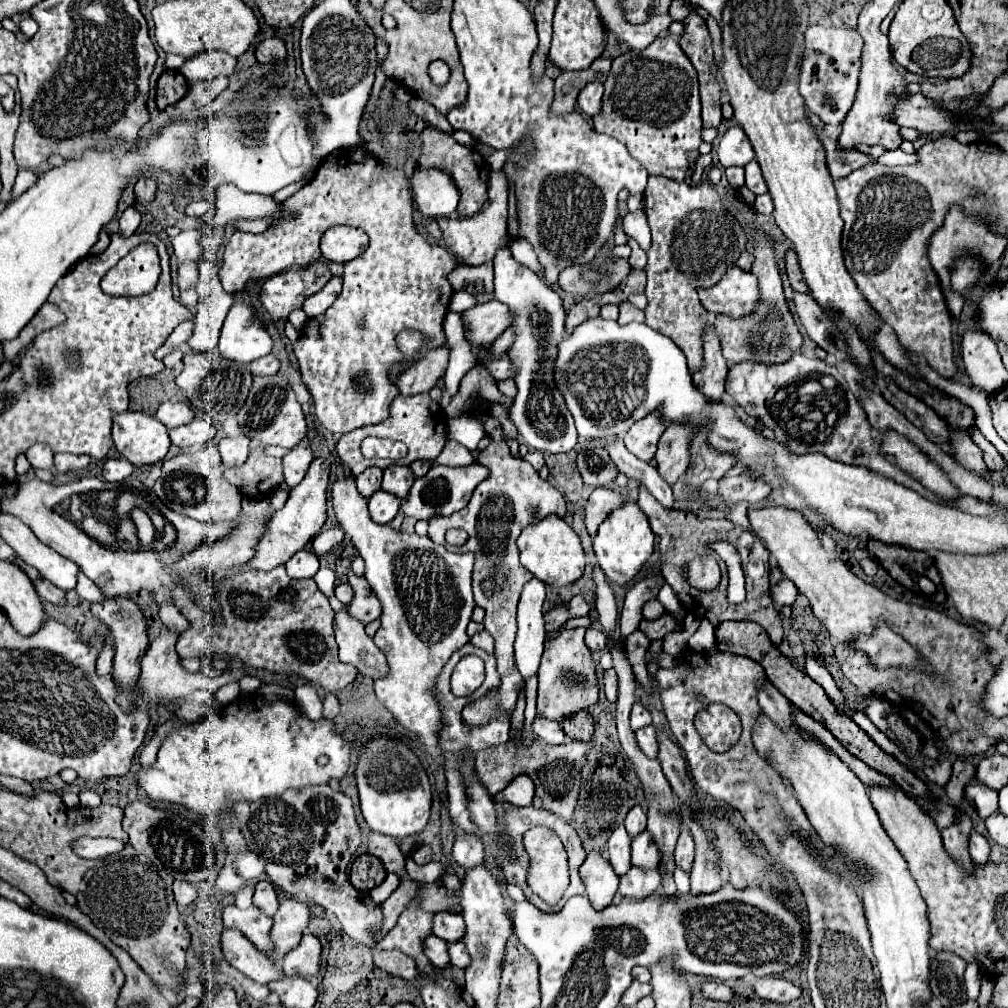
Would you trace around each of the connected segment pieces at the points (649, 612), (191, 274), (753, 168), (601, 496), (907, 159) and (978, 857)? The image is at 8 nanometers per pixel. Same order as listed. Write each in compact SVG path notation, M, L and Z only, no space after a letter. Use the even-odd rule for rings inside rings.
M653 598L653 600L649 600L645 606L643 606L643 616L645 618L659 618L659 614L663 614L665 612L665 608L663 608L663 604L657 600L657 598Z
M193 262L179 264L179 288L193 286L197 282L197 266Z
M751 160L747 166L745 166L745 186L755 194L767 194L767 184L763 180L763 174L761 174L761 168L755 160Z
M595 488L585 504L585 526L589 536L595 536L599 524L607 518L607 514L621 504L623 504L623 498L617 490Z
M891 150L879 156L877 162L885 166L907 166L907 164L915 164L915 154L905 154L903 150Z
M977 832L971 834L969 838L969 854L971 854L971 860L973 864L987 864L987 858L989 858L989 844L983 836L979 836Z

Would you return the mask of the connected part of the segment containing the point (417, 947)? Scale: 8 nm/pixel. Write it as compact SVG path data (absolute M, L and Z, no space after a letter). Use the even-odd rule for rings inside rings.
M417 906L407 908L401 916L399 922L391 928L391 932L387 932L387 936L383 936L383 940L377 942L379 950L401 950L407 956L417 960L417 966L421 972L425 974L435 974L437 968L431 966L431 962L427 960L427 956L421 950L423 940L431 934L431 918L433 912L423 912Z

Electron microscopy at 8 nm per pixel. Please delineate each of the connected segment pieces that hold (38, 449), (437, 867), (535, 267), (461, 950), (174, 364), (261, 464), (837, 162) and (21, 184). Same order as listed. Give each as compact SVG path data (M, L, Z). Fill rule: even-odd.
M35 444L27 450L27 460L33 468L53 468L53 450L49 444Z
M411 858L407 860L407 866L405 866L407 874L411 876L411 880L415 882L433 882L433 880L439 880L441 872L443 872L443 866L439 862L429 862L425 866L417 866Z
M513 240L511 242L511 254L517 262L525 264L527 268L531 268L539 278L543 278L543 266L539 264L535 250L531 248L531 244L527 244L527 240Z
M449 942L447 944L447 952L449 952L449 958L451 958L453 966L465 968L469 964L469 954L467 954L463 942Z
M175 348L173 352L169 352L169 354L163 358L163 364L165 364L165 368L177 372L179 366L181 366L181 360L183 360L183 352L181 352L179 348Z
M263 446L255 448L247 462L237 468L227 468L225 478L239 488L241 494L263 496L275 490L275 484L283 480L281 458L271 458L263 454Z
M821 138L823 146L825 146L825 152L827 152L827 166L829 166L829 172L833 176L833 180L839 180L841 176L847 176L851 174L853 170L865 166L865 164L871 164L875 162L873 156L869 154L863 154L859 150L841 150L837 148L837 140L825 140Z
M19 170L17 174L17 182L15 182L15 188L13 188L13 196L19 196L23 194L29 186L33 186L37 180L37 174L31 172L31 170Z

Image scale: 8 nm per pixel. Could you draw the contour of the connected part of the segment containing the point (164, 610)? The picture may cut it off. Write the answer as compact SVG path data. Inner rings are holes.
M169 604L163 605L159 609L159 617L167 628L171 628L171 630L177 632L177 634L183 634L183 632L189 628L189 620L185 620L185 618L181 616L181 612Z

